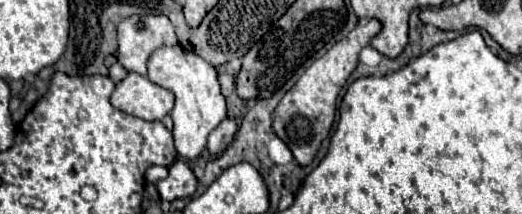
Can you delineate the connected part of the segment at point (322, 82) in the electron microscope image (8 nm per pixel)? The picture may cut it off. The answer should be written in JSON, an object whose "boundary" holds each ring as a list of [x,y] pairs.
{"boundary":[[[378,19],[360,21],[358,27],[348,37],[344,37],[332,49],[328,49],[322,57],[318,57],[278,103],[274,111],[272,129],[288,145],[288,149],[292,151],[294,159],[300,165],[312,163],[320,143],[328,137],[334,123],[334,115],[336,115],[336,97],[340,89],[344,87],[344,83],[348,81],[348,77],[352,75],[352,71],[356,69],[360,49],[366,47],[380,29],[382,25]]]}

